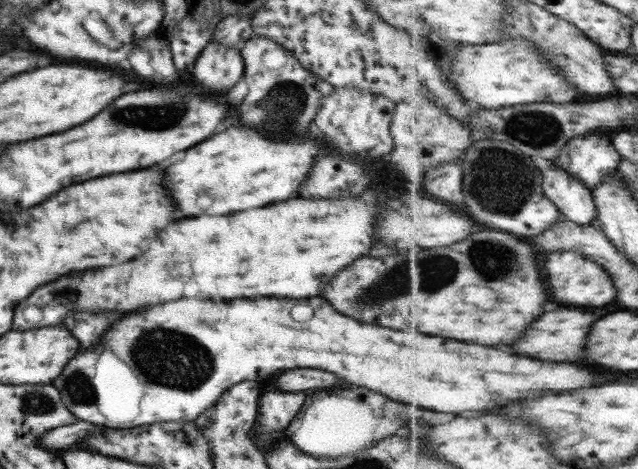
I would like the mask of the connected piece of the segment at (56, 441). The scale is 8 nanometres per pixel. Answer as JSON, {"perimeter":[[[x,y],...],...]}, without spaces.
{"perimeter":[[[75,420],[69,425],[61,425],[45,431],[36,439],[36,444],[39,447],[47,450],[57,450],[62,448],[70,448],[75,445],[78,439],[81,439],[87,431],[99,429],[97,425],[91,425],[88,421]]]}

